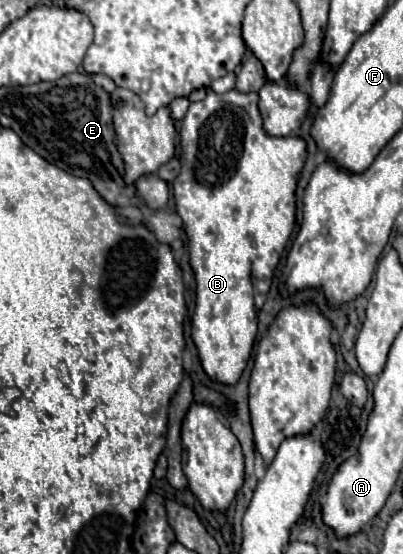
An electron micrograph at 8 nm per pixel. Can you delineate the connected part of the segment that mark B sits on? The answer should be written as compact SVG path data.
M205 88L205 92L207 94L203 100L191 102L191 106L183 118L181 130L179 130L179 136L181 136L181 156L179 156L181 172L173 180L173 196L175 196L175 204L177 204L177 214L185 222L185 232L189 236L189 254L191 254L189 262L195 270L195 280L197 280L197 306L195 306L195 314L193 314L191 334L193 334L195 346L199 350L199 358L203 362L203 370L207 372L207 376L221 382L221 384L235 384L239 380L249 356L251 356L251 348L253 348L253 342L257 336L257 312L267 298L267 292L269 292L271 280L273 280L273 272L279 264L279 258L281 258L285 244L287 244L287 240L293 232L293 226L295 226L295 214L297 214L295 188L297 188L297 180L301 176L301 170L303 170L303 164L307 158L307 144L303 138L297 138L297 136L275 138L263 130L263 118L261 118L259 108L257 108L257 102L259 102L257 92L239 94L239 90L229 90L225 94L215 94L211 88Z

